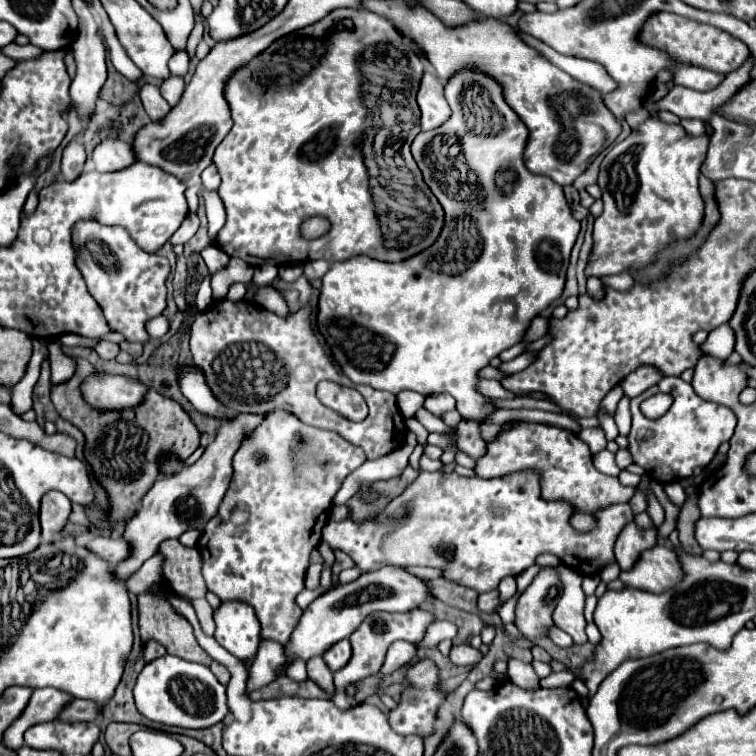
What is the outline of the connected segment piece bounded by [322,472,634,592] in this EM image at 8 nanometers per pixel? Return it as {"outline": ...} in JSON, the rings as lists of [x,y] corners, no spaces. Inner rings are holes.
{"outline":[[[420,472],[420,476],[398,496],[386,510],[370,522],[334,522],[330,520],[322,528],[322,540],[328,542],[332,550],[344,550],[360,570],[374,570],[386,564],[396,566],[432,566],[442,568],[444,578],[454,580],[462,586],[474,588],[478,592],[488,592],[498,586],[504,576],[516,576],[530,568],[540,554],[554,554],[560,562],[576,572],[590,576],[598,574],[604,566],[616,562],[614,542],[622,528],[634,520],[630,504],[616,504],[604,512],[596,512],[598,526],[588,534],[574,532],[568,524],[572,508],[566,502],[546,502],[540,496],[540,482],[536,472],[522,472],[506,478],[466,478],[456,472]],[[446,552],[452,556],[446,558]]]}

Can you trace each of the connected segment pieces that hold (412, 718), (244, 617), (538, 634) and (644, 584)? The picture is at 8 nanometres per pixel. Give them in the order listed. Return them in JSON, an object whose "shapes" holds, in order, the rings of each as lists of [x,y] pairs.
{"shapes":[[[[430,658],[416,660],[406,670],[406,690],[402,692],[398,708],[388,714],[392,730],[396,730],[402,736],[410,736],[410,734],[420,736],[420,738],[432,736],[436,730],[434,724],[438,720],[438,710],[446,698],[448,698],[448,692],[444,692],[440,688],[440,670],[438,670],[436,662]]],[[[236,602],[220,604],[218,612],[214,612],[214,620],[216,642],[242,662],[250,662],[256,656],[258,644],[262,640],[254,608]]],[[[542,570],[530,586],[520,594],[516,604],[516,628],[530,640],[548,638],[550,628],[554,628],[554,608],[560,600],[562,584],[554,570]]],[[[662,546],[646,550],[630,572],[620,572],[620,580],[624,582],[624,586],[654,594],[672,590],[682,582],[684,576],[686,572],[682,570],[676,552]]]]}

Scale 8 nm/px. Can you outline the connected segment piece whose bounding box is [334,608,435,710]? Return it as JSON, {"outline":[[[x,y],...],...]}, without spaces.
{"outline":[[[421,608],[404,612],[404,614],[398,614],[398,612],[372,612],[370,616],[366,616],[366,620],[360,624],[360,628],[350,636],[350,642],[352,642],[352,660],[350,660],[350,664],[346,664],[346,668],[342,668],[342,672],[334,674],[334,684],[336,684],[334,704],[340,710],[348,710],[358,705],[354,697],[346,694],[346,686],[350,686],[354,682],[360,682],[362,678],[368,678],[368,676],[376,674],[382,668],[386,650],[388,650],[388,646],[394,640],[408,640],[408,642],[416,644],[424,636],[426,626],[430,622],[433,622],[434,619],[432,614]]]}

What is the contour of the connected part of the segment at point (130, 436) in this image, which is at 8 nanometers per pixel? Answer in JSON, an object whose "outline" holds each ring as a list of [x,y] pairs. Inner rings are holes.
{"outline":[[[70,356],[70,358],[76,362],[76,372],[70,380],[50,386],[52,404],[62,418],[70,420],[74,426],[78,426],[84,432],[86,460],[94,468],[98,482],[108,490],[112,498],[112,506],[122,508],[126,512],[136,510],[138,500],[152,488],[154,480],[160,476],[158,456],[162,452],[174,452],[178,458],[186,460],[200,446],[200,432],[178,402],[158,394],[156,390],[148,390],[148,396],[138,406],[138,410],[98,414],[82,400],[78,390],[82,380],[90,372],[94,372],[94,368],[88,360],[80,356]]]}

